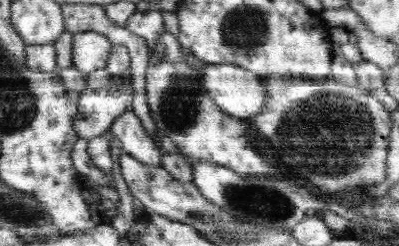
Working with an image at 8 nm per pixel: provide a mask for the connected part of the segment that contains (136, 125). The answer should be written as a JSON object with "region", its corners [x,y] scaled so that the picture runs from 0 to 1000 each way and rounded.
{"region":[[[318,443],[298,467],[276,533],[303,573],[313,622],[363,671],[409,679],[406,614],[333,447]]]}

